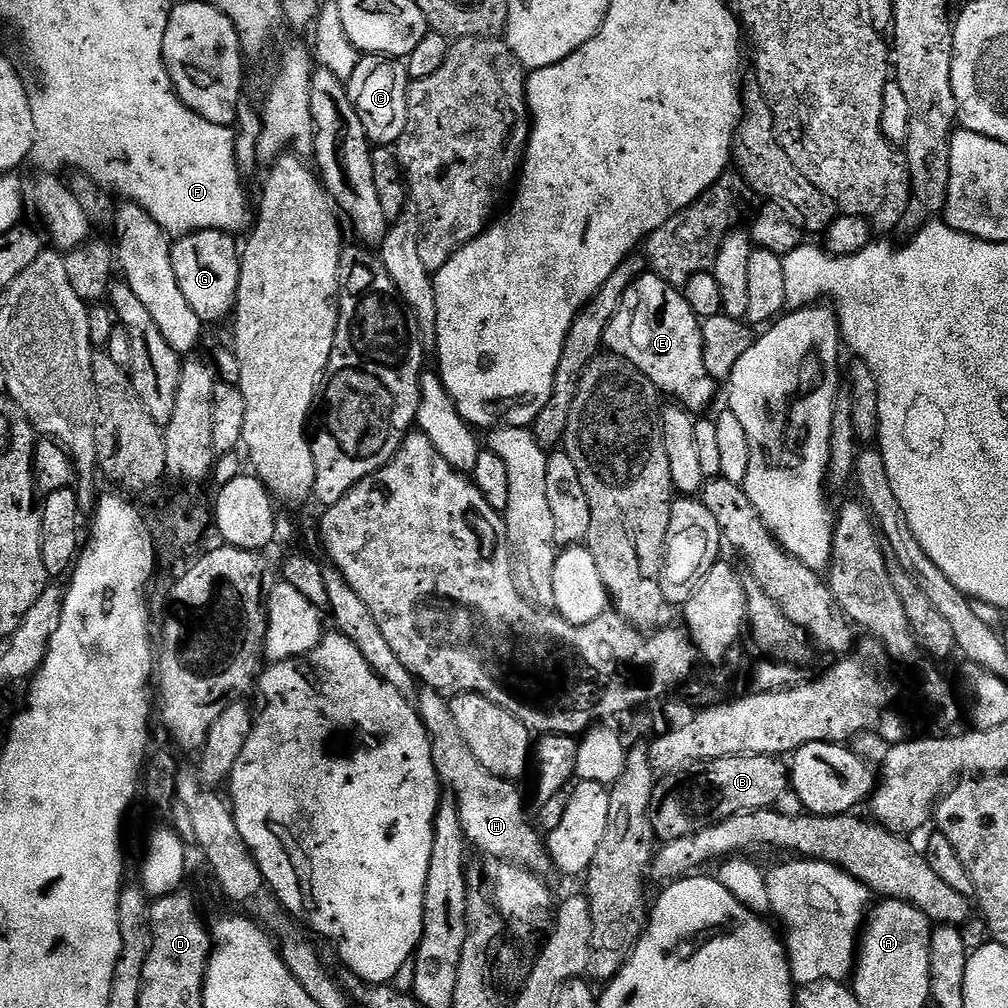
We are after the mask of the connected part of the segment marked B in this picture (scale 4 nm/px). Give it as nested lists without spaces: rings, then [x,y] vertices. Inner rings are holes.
[[[727,756],[717,760],[689,763],[683,770],[669,775],[663,781],[654,804],[652,828],[656,831],[657,841],[660,842],[686,838],[739,812],[760,811],[763,808],[775,809],[780,804],[779,800],[784,795],[789,795],[789,792],[790,768],[778,756]]]

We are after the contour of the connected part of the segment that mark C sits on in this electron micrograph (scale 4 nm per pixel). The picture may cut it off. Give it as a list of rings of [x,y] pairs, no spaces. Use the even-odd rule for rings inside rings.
[[[364,54],[354,67],[354,74],[346,83],[348,97],[373,145],[395,146],[402,138],[406,130],[409,83],[408,65],[400,58]]]

